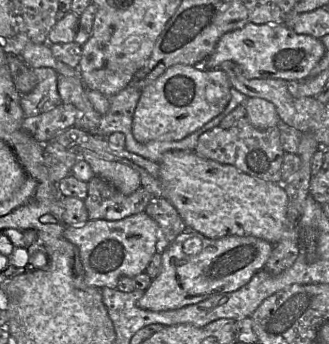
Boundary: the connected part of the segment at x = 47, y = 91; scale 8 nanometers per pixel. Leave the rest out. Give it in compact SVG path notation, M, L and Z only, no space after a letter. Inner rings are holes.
M34 68L35 88L21 96L20 105L26 117L48 112L61 103L58 93L58 74L53 68Z

